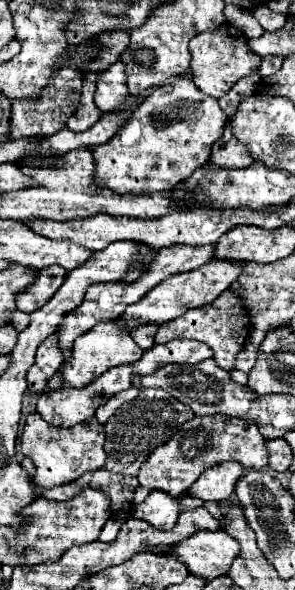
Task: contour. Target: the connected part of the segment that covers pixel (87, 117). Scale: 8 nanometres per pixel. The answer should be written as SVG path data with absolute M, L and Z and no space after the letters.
M94 71L94 73L86 73L84 75L84 87L82 87L82 97L80 97L80 105L76 109L76 113L70 117L68 121L68 129L72 131L86 131L88 127L92 127L102 113L98 113L98 107L94 103L94 91L96 91L96 83L98 77L102 75L102 71Z

